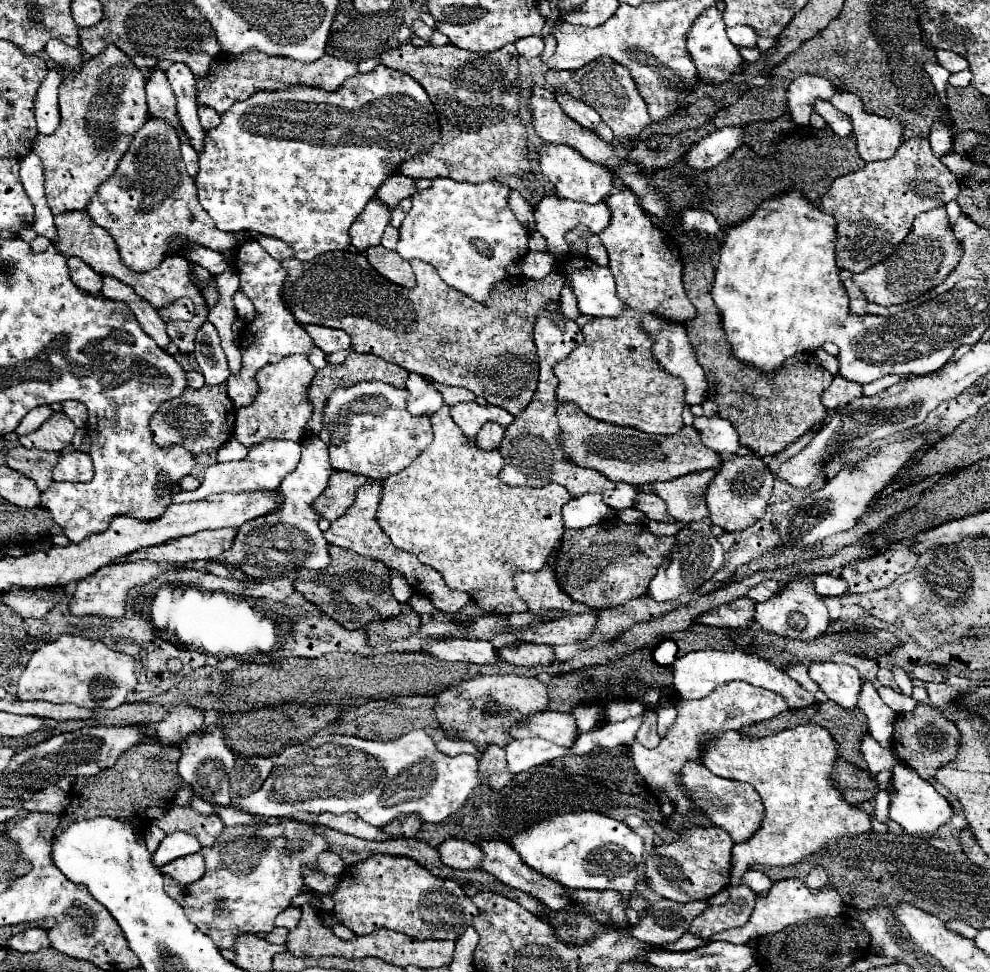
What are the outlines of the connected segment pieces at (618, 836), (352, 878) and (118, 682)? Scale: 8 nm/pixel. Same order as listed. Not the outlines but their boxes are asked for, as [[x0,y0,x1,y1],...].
[[510,812,650,912],[332,856,478,940],[18,636,136,708]]

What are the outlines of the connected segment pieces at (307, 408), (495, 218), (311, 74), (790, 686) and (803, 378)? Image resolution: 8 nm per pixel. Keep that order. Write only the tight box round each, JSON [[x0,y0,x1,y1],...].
[[234,356,318,446],[398,178,528,302],[196,50,358,114],[672,650,814,708],[684,254,834,456]]

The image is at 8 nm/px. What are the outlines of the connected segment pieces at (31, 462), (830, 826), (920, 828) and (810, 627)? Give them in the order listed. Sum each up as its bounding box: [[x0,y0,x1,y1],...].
[[6,446,60,492],[704,724,872,886],[890,764,954,836],[754,578,832,642]]

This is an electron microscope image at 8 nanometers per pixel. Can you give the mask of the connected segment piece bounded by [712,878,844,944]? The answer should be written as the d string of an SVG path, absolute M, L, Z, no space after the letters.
M788 878L788 880L774 882L774 886L768 890L768 894L762 894L756 900L756 908L754 908L750 920L744 926L724 930L720 936L716 936L712 940L726 940L726 942L732 942L732 944L746 944L750 938L776 934L782 928L786 928L790 924L796 924L796 922L802 922L802 920L838 916L838 914L842 914L842 910L844 910L844 902L842 902L842 896L840 896L840 892L836 888L824 886L820 890L810 890L798 878Z

